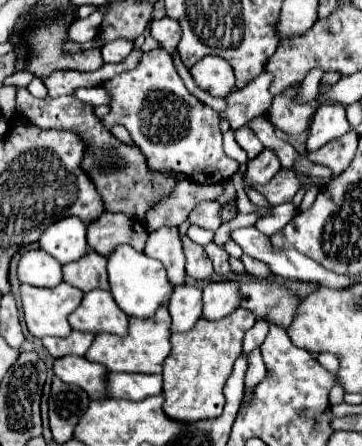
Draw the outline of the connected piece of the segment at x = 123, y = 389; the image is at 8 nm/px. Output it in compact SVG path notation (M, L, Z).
M109 373L107 391L111 397L141 401L149 395L161 395L161 375L139 375L139 373Z

